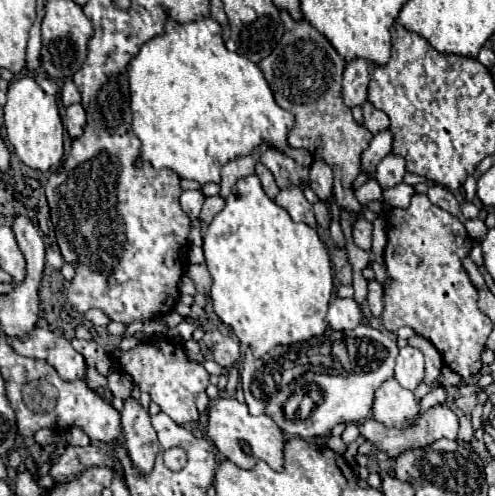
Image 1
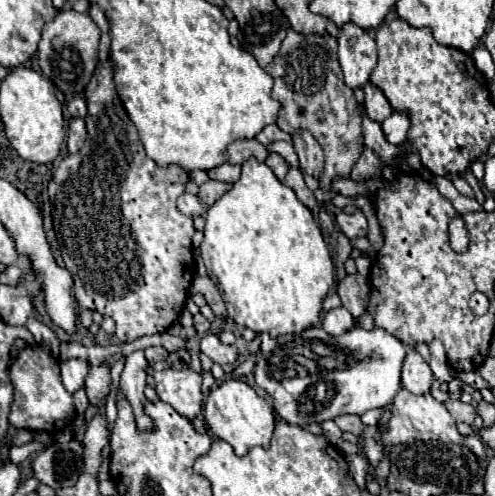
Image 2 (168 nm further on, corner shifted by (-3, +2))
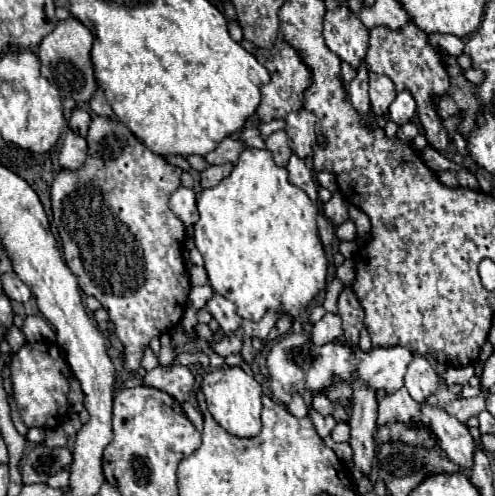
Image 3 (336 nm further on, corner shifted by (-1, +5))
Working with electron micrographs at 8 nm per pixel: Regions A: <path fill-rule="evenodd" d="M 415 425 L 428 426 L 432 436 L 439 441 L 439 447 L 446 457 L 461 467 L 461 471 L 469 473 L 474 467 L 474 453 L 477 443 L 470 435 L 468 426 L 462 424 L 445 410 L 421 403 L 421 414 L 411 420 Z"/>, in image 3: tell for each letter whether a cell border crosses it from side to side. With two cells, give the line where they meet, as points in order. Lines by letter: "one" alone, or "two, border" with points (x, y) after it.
A: one

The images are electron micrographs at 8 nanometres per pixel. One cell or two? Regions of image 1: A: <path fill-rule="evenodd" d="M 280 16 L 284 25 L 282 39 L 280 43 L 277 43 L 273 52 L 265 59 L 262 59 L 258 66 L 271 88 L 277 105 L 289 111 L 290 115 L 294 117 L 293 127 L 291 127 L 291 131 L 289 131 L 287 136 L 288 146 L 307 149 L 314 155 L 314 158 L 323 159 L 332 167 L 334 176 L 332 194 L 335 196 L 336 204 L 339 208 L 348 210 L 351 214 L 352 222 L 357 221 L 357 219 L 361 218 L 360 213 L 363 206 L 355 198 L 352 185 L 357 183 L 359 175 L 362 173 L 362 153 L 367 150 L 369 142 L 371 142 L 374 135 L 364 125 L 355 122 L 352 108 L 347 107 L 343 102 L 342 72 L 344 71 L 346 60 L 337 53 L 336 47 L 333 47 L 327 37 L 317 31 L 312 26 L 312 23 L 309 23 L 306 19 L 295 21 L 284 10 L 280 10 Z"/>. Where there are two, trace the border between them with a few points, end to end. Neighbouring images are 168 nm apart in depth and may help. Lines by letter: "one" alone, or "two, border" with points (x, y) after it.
A: one

